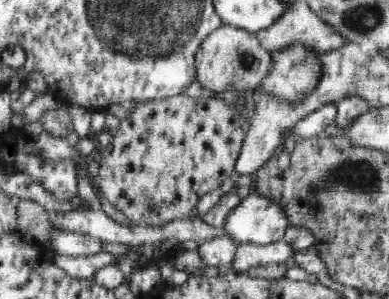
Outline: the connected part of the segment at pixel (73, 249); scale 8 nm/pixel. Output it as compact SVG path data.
M52 229L53 251L71 256L98 255L104 251L104 242L78 233L62 233Z

